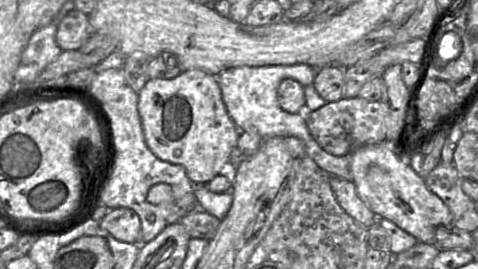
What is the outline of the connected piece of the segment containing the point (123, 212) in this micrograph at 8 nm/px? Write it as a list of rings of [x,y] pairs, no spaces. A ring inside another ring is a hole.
[[[125,207],[109,209],[109,212],[99,222],[99,226],[118,241],[138,244],[141,220],[132,209]]]

